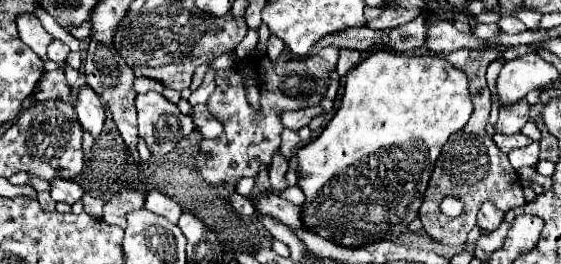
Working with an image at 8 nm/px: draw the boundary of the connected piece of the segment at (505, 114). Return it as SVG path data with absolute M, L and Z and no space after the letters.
M519 101L517 105L513 105L513 109L501 109L495 131L503 135L513 135L521 131L523 125L529 121L529 109L531 107L525 101Z

